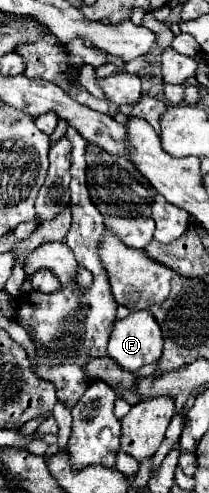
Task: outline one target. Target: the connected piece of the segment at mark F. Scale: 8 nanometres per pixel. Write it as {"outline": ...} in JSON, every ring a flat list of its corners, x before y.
{"outline":[[132,311,126,319,116,321,108,341,108,357,124,371,136,371,162,357,162,333,148,311]]}

